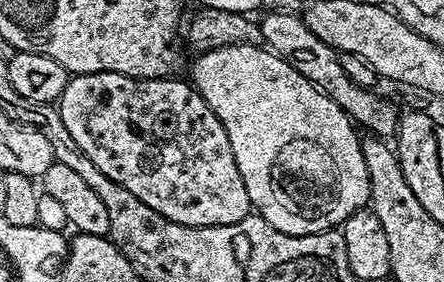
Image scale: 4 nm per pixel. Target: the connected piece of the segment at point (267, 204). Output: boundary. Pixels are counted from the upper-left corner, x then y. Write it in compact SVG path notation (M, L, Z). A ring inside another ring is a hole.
M262 44L217 46L215 49L200 52L196 57L199 58L191 65L190 84L198 89L205 99L205 103L209 103L209 107L215 112L217 119L221 119L221 123L229 135L229 143L233 147L233 159L237 159L237 171L241 171L241 179L245 179L245 191L249 191L249 199L257 210L258 216L265 218L270 225L277 227L277 231L281 231L285 235L309 235L310 233L323 233L327 229L342 226L349 215L353 215L370 202L371 180L369 171L365 167L360 130L351 120L351 116L337 103L333 103L333 99L329 99L329 95L322 93L309 79L305 79L300 71L294 70L285 59Z

